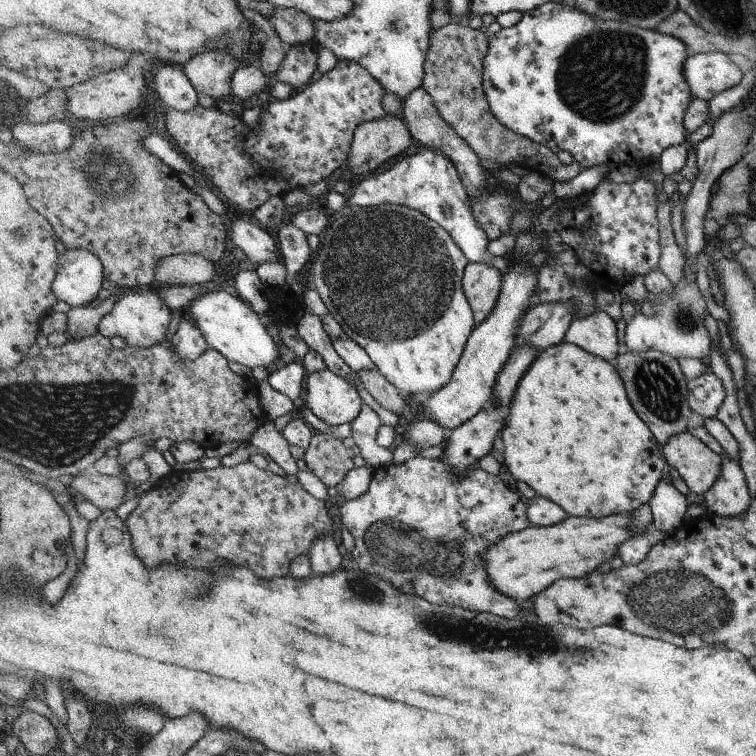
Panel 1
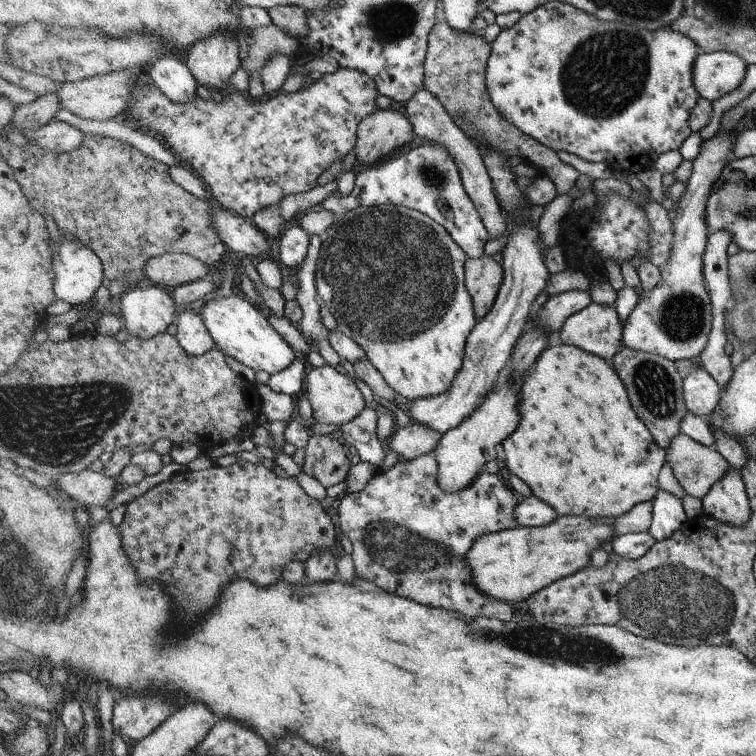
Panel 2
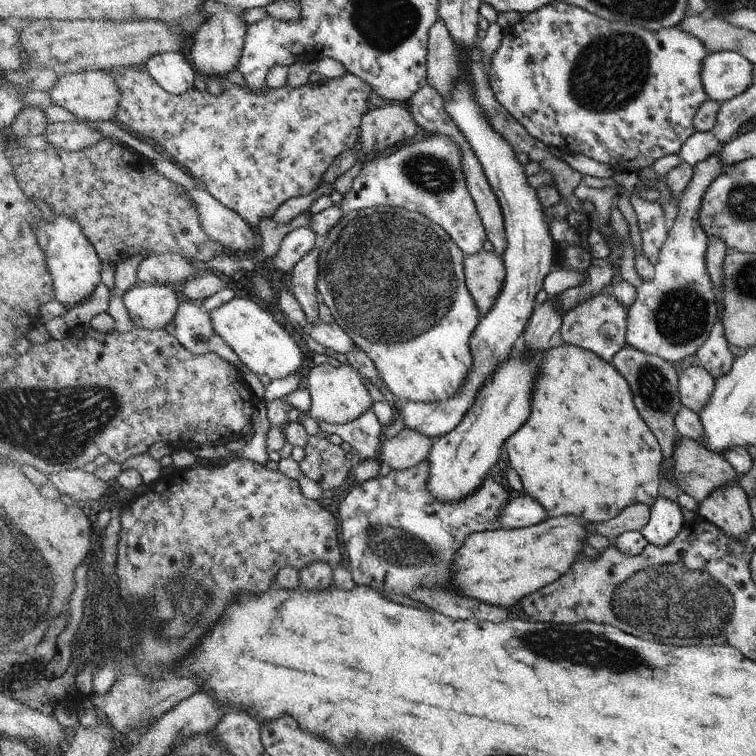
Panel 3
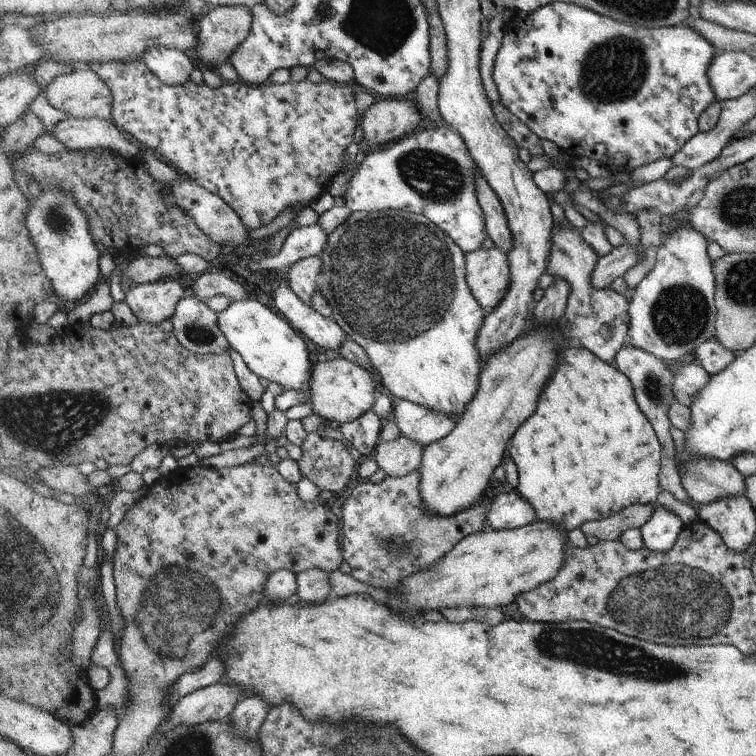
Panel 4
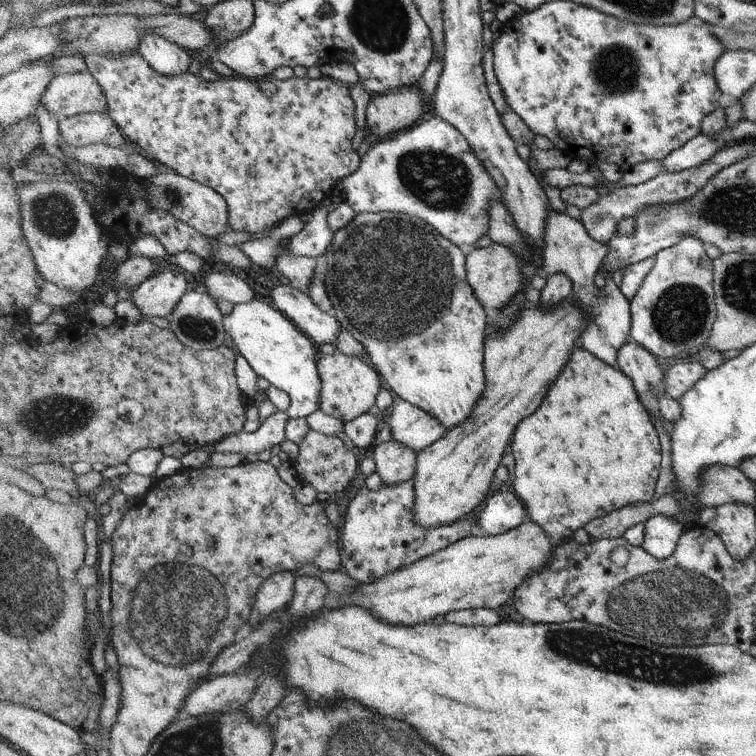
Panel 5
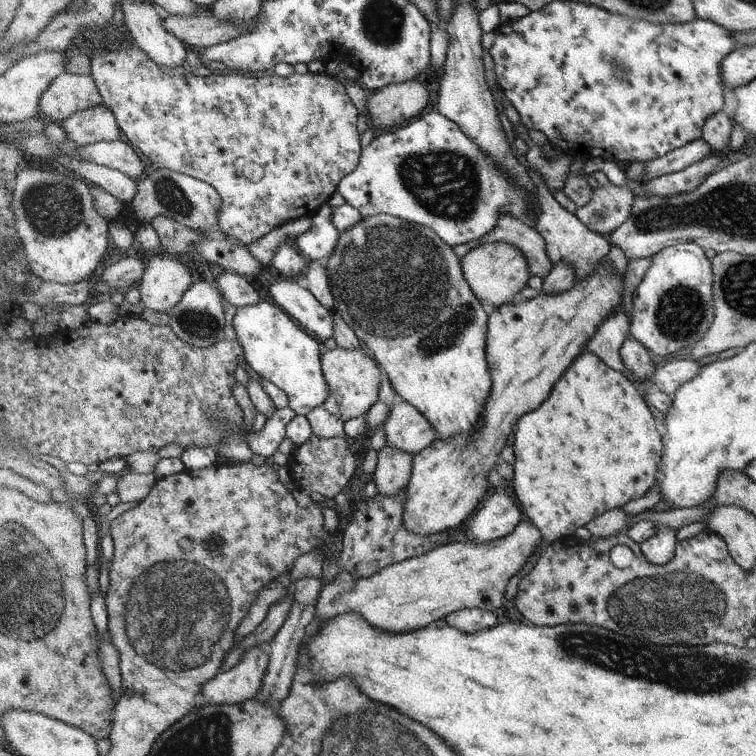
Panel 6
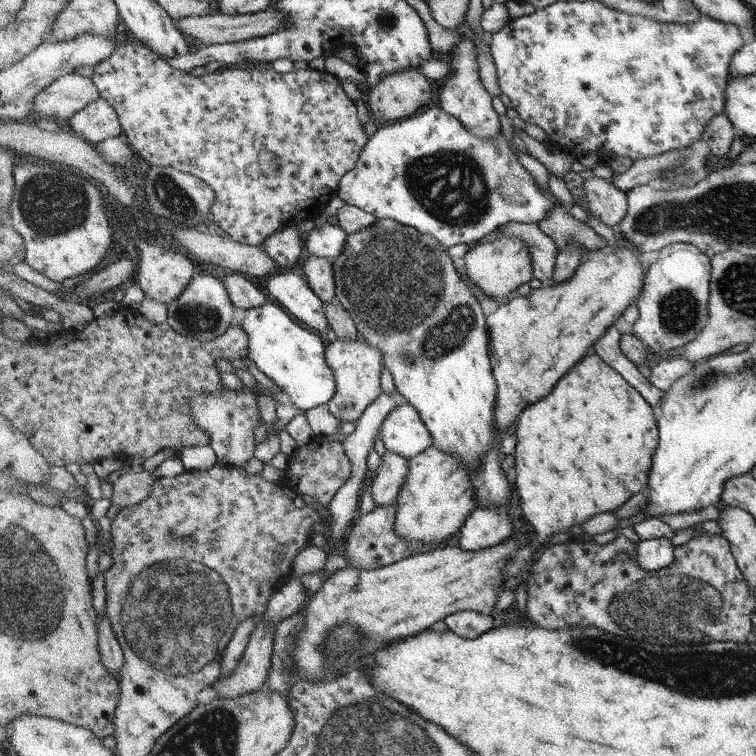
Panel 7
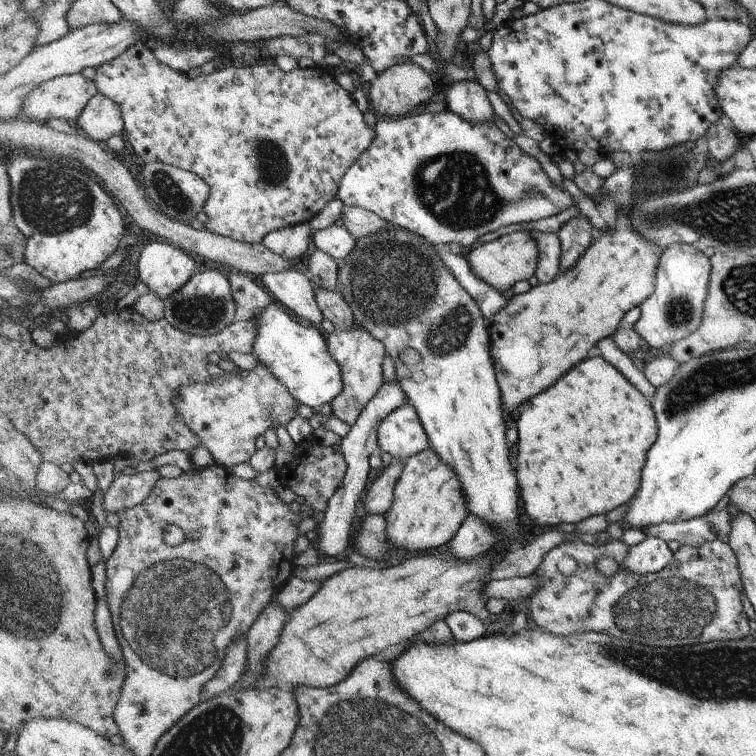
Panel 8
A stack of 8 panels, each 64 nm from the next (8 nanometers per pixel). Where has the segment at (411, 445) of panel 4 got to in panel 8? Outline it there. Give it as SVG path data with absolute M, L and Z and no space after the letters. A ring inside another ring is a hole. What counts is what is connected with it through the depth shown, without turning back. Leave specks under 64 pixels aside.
M394 459L388 464L382 474L374 481L373 487L364 492L364 498L359 501L359 506L363 506L366 514L385 514L392 506L394 500L394 486L404 470L404 462Z

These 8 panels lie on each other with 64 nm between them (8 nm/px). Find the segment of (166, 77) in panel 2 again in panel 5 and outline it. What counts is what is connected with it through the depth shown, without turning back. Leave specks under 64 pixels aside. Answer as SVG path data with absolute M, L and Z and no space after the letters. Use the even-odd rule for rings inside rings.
M159 34L145 35L139 50L156 70L166 76L186 74L194 62L188 49Z

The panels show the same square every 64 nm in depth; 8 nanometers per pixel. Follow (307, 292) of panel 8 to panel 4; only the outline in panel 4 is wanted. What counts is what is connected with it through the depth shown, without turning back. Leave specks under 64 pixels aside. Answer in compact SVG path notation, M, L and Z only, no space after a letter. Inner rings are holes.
M280 286L274 292L273 304L314 345L338 351L347 338L333 318L322 316L312 306L300 301L289 286Z

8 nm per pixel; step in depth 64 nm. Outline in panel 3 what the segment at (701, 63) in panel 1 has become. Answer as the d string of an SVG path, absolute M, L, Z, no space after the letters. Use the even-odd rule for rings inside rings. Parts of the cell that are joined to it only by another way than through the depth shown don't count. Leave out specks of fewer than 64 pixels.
M736 51L710 52L702 62L703 89L713 101L738 97L754 83L754 64Z

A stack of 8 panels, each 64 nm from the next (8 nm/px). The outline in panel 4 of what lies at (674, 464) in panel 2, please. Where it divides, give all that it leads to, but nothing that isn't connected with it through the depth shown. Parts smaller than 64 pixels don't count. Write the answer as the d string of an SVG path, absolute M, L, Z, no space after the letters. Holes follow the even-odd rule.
M694 457L679 466L679 475L683 489L698 504L730 495L746 495L745 477L730 461Z

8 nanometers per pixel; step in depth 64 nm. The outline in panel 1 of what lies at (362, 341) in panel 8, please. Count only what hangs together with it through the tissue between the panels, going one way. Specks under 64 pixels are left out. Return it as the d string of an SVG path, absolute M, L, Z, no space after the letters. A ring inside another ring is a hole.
M319 371L306 375L306 406L316 418L332 426L351 423L362 412L363 402L355 386L335 372Z

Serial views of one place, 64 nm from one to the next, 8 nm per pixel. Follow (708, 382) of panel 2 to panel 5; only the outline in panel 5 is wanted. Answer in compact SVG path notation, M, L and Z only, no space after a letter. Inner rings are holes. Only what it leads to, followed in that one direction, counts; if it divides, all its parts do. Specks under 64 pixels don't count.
M678 362L665 372L666 394L679 401L705 374L699 362Z

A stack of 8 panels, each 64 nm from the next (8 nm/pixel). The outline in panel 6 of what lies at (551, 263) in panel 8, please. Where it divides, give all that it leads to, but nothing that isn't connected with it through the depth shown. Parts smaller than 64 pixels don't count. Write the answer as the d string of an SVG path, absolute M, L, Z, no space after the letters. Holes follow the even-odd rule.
M504 213L491 232L492 234L488 234L482 240L486 240L486 243L505 242L518 247L527 259L532 276L544 279L552 270L545 240L536 228L532 228L510 213Z

